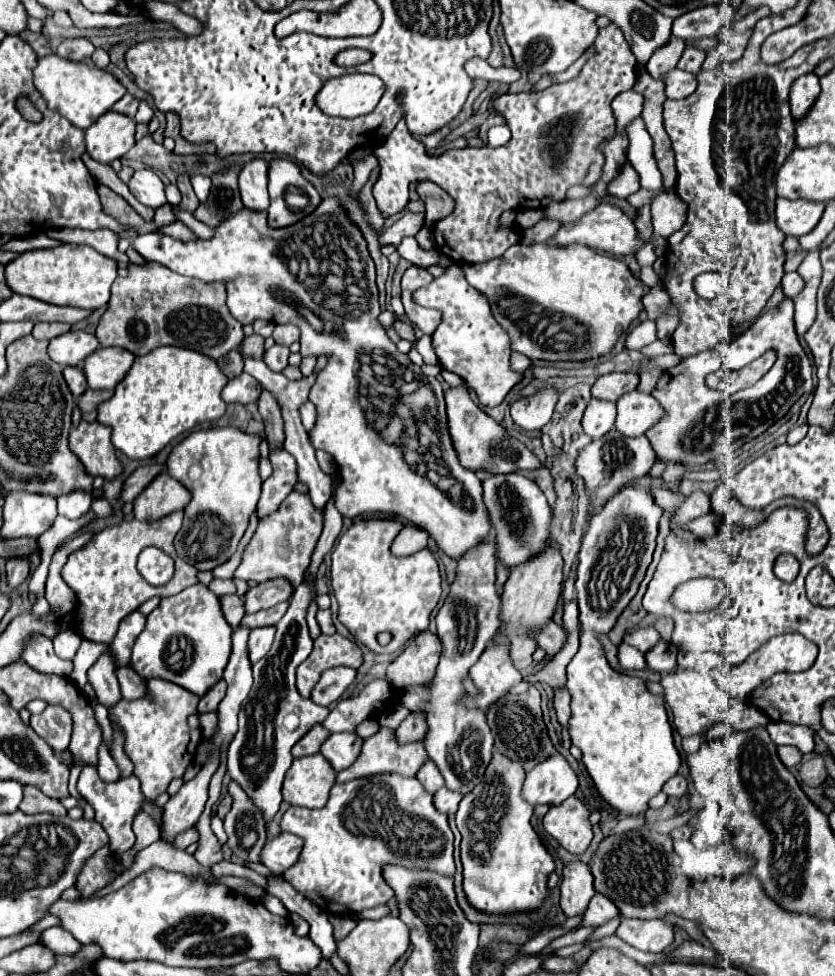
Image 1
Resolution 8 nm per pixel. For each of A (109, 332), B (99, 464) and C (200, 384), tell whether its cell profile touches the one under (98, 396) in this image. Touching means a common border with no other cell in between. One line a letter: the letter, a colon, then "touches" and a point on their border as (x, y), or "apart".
A: apart
B: touches (88, 421)
C: touches (102, 402)

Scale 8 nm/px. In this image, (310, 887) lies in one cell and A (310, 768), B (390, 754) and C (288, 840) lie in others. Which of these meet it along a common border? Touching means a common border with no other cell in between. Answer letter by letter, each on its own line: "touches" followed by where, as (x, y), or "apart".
A: touches (319, 807)
B: touches (377, 775)
C: touches (300, 850)

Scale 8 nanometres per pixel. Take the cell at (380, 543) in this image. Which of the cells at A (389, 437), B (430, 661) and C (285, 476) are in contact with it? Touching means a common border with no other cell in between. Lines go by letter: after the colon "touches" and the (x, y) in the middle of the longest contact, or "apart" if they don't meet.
A: touches (381, 516)
B: touches (414, 636)
C: apart

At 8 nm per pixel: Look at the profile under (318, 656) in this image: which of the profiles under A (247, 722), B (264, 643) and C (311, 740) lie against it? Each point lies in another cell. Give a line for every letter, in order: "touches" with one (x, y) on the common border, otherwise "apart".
A: touches (296, 670)
B: apart
C: apart

